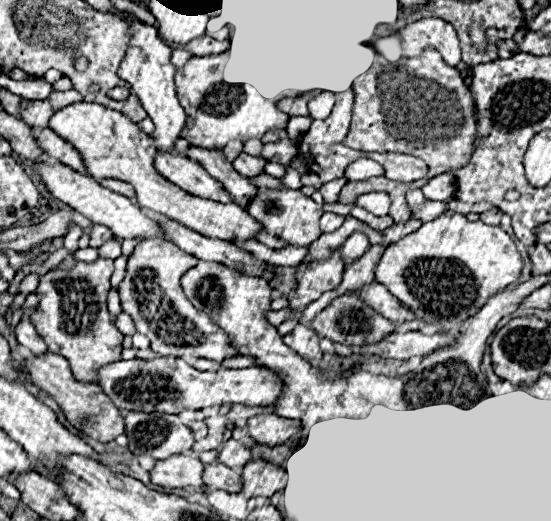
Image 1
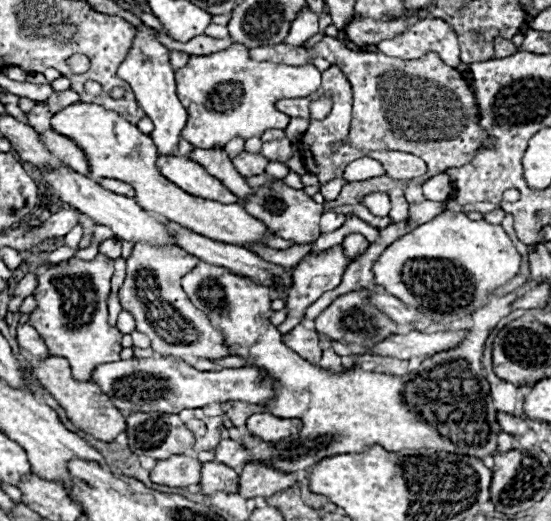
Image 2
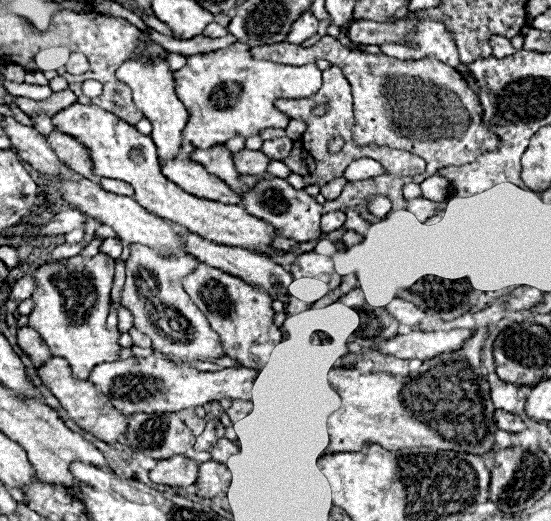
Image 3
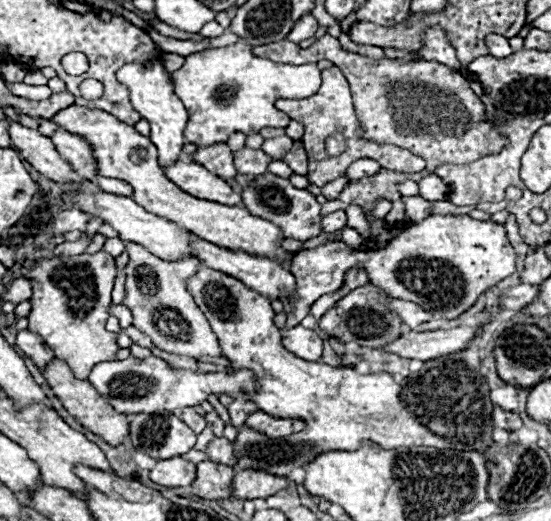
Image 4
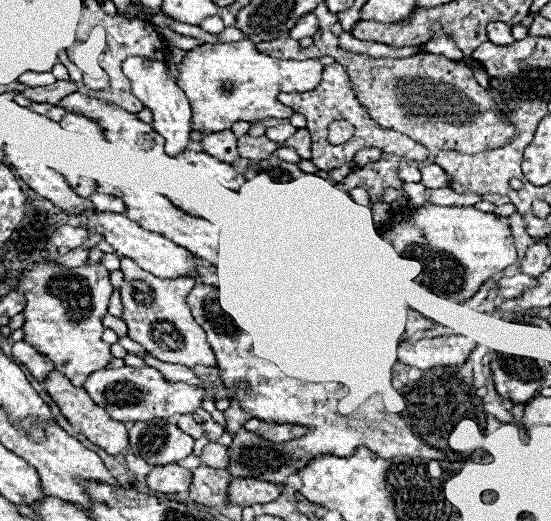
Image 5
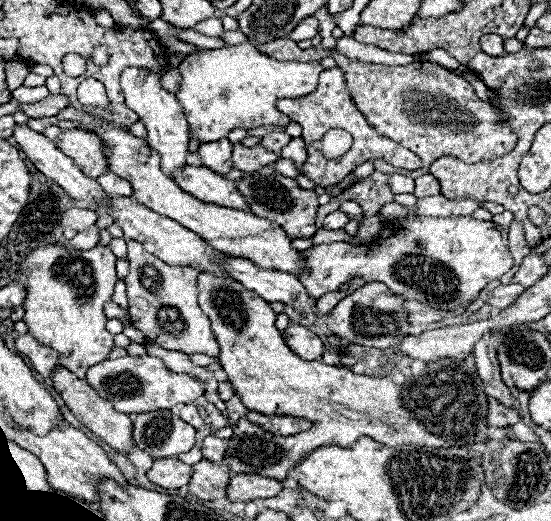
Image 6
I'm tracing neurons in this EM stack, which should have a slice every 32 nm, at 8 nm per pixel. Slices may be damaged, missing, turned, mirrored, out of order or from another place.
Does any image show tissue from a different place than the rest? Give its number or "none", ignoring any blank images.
none

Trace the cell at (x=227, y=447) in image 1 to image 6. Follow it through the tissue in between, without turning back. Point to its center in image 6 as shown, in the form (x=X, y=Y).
(x=214, y=448)

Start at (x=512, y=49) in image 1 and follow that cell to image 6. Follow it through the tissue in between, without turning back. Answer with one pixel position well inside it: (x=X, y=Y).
(x=490, y=44)

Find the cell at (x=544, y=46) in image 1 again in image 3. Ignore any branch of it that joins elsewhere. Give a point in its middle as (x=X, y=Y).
(x=548, y=42)

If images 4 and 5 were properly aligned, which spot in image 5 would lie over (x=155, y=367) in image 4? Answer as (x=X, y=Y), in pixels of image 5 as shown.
(x=151, y=377)

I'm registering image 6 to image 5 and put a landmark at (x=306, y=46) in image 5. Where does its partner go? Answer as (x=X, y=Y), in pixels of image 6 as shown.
(x=305, y=48)

